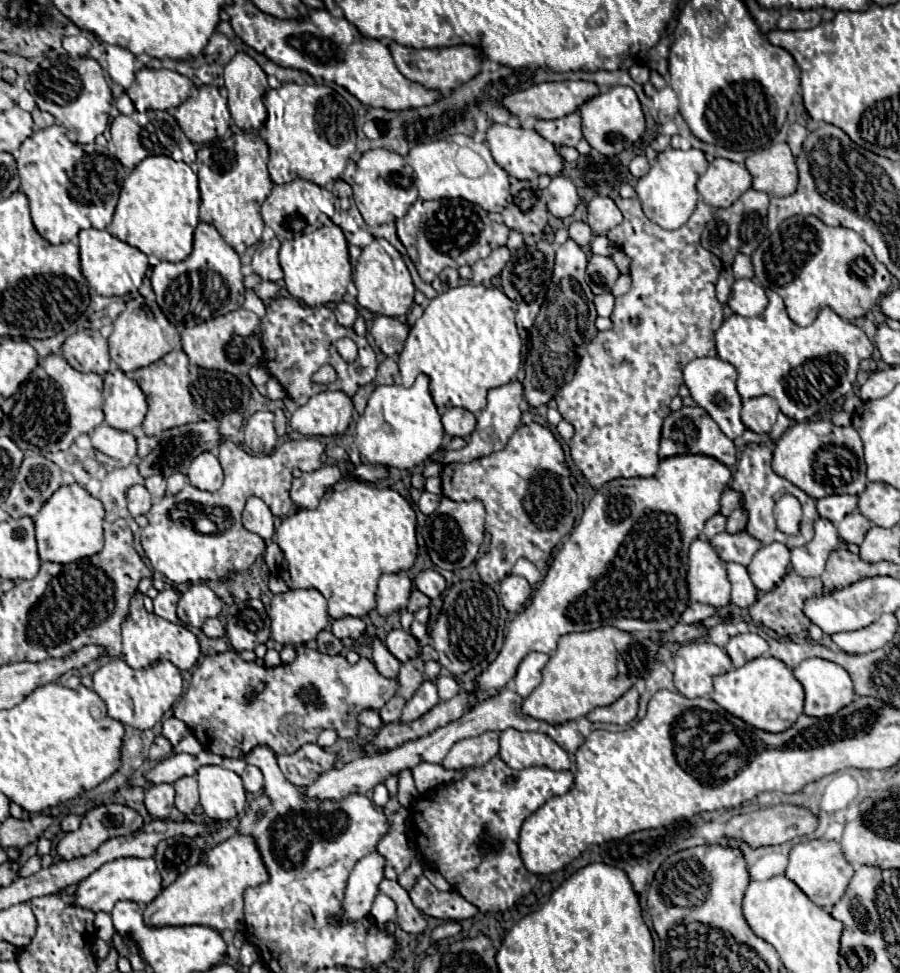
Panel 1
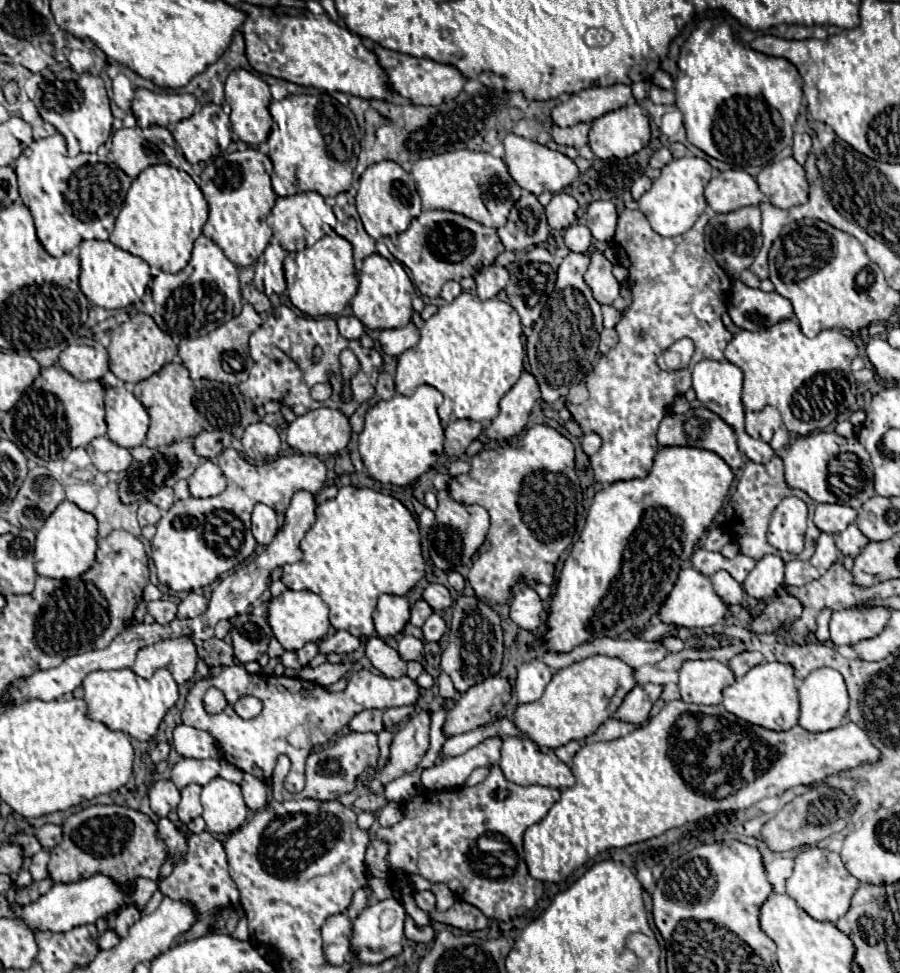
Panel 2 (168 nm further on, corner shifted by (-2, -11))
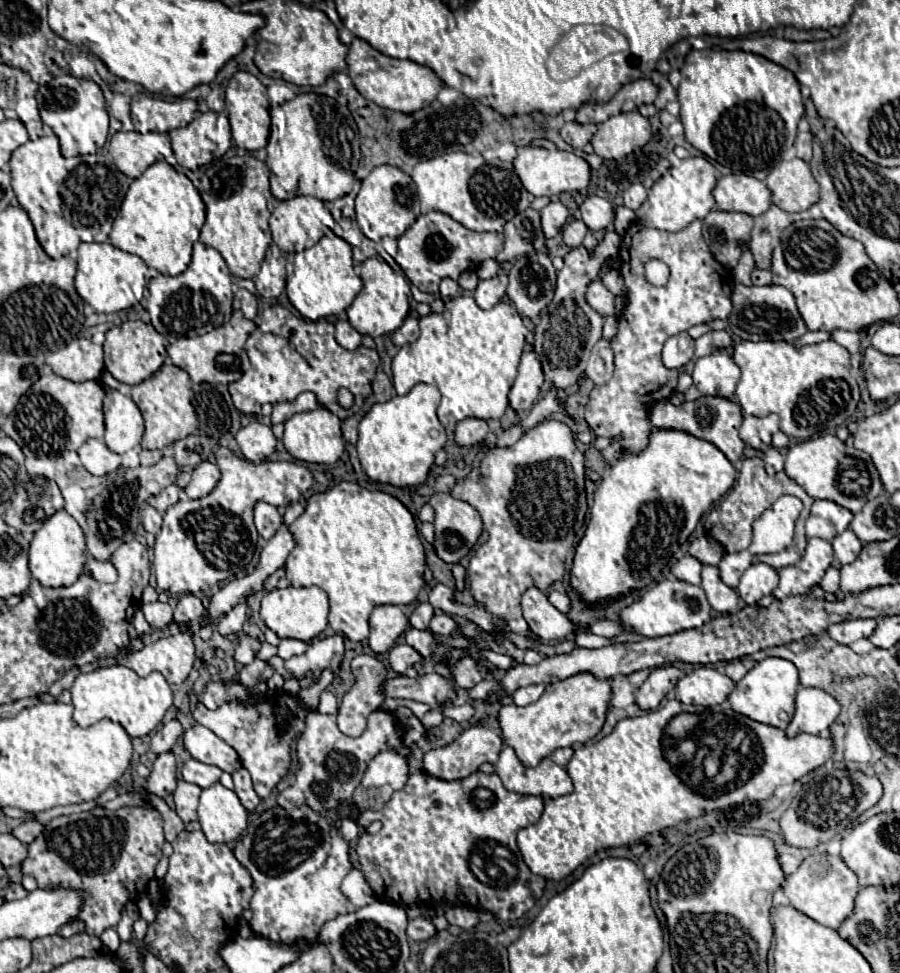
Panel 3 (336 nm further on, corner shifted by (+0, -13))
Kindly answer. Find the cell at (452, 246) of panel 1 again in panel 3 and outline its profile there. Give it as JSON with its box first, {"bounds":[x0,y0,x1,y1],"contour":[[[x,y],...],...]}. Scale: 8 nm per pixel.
{"bounds":[396,212,504,294],"contour":[[[442,212],[420,214],[416,222],[398,238],[396,262],[406,278],[422,292],[438,294],[442,278],[458,280],[464,270],[476,270],[484,260],[494,258],[504,246],[504,236],[498,232],[472,232]]]}

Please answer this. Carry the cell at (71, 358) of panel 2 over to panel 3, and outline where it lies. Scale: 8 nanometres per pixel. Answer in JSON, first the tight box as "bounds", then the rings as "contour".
{"bounds":[46,342,104,382],"contour":[[[78,342],[68,344],[62,350],[50,352],[46,356],[46,364],[62,378],[70,378],[72,382],[86,382],[86,380],[98,380],[104,370],[104,358],[102,348],[92,344],[92,348],[86,352],[80,348]]]}

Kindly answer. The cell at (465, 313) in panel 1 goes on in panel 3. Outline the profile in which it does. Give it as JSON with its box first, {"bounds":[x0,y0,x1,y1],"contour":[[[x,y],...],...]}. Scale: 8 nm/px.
{"bounds":[392,296,526,426],"contour":[[[458,296],[444,314],[422,316],[420,330],[420,338],[402,346],[392,360],[396,392],[404,396],[420,382],[436,386],[442,394],[438,418],[444,426],[470,416],[482,420],[500,418],[508,408],[508,392],[526,344],[526,326],[518,310],[506,302],[496,304],[492,310],[482,310],[472,296]]]}

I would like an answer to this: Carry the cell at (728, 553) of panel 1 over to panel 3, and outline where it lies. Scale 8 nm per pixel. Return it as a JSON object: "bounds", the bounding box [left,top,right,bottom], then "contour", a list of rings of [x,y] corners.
{"bounds":[718,548,754,588],"contour":[[[750,548],[736,552],[736,554],[724,554],[722,562],[718,562],[722,582],[726,582],[726,586],[730,586],[730,588],[736,588],[738,578],[742,576],[744,568],[748,568],[752,564],[752,556],[754,554],[750,554]]]}

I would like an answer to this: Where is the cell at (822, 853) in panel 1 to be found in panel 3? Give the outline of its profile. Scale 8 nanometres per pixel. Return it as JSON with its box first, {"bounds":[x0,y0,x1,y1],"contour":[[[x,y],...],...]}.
{"bounds":[784,854,858,930],"contour":[[[812,854],[808,856],[800,868],[786,878],[784,894],[788,896],[790,904],[810,916],[812,920],[838,930],[838,926],[854,914],[854,898],[858,894],[858,878],[856,874],[844,864],[840,856],[830,854]]]}

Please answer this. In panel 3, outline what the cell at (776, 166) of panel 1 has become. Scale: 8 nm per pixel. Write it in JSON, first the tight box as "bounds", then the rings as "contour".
{"bounds":[766,158,820,212],"contour":[[[800,158],[774,163],[769,168],[766,186],[772,190],[772,202],[784,212],[802,212],[820,198],[820,186],[810,166]]]}

